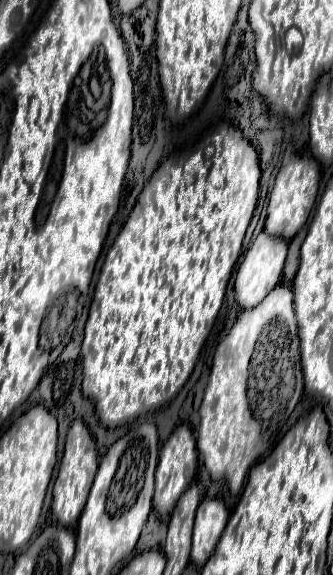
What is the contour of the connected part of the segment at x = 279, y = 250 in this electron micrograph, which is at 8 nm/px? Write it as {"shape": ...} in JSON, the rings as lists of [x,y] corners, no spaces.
{"shape":[[[263,231],[257,235],[253,245],[247,249],[247,253],[237,269],[237,277],[235,277],[235,297],[243,309],[257,307],[267,297],[267,293],[273,291],[275,285],[281,283],[281,271],[283,271],[283,263],[287,257],[287,247],[289,247],[289,243],[285,239],[271,237]]]}

